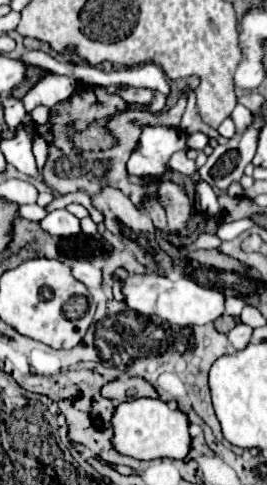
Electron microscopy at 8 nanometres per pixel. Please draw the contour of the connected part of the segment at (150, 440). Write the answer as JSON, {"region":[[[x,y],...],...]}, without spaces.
{"region":[[[135,399],[127,403],[119,403],[115,407],[115,415],[111,417],[111,445],[117,447],[121,455],[133,457],[137,461],[151,461],[157,457],[169,459],[185,459],[191,447],[189,437],[189,421],[185,413],[161,399]]]}

